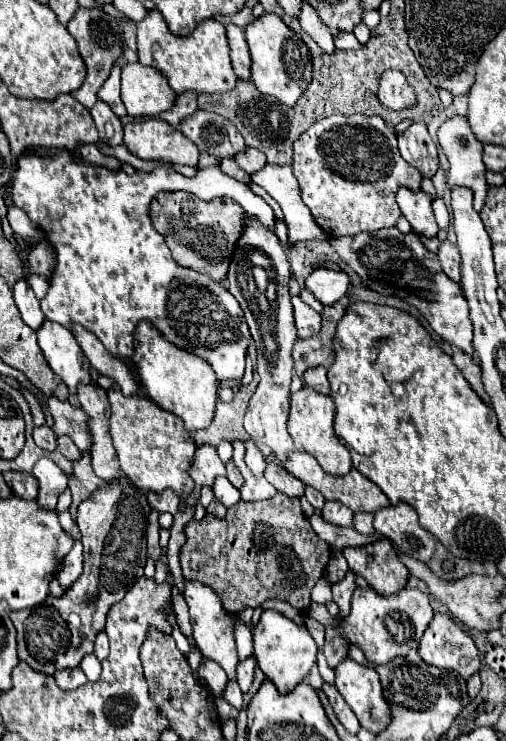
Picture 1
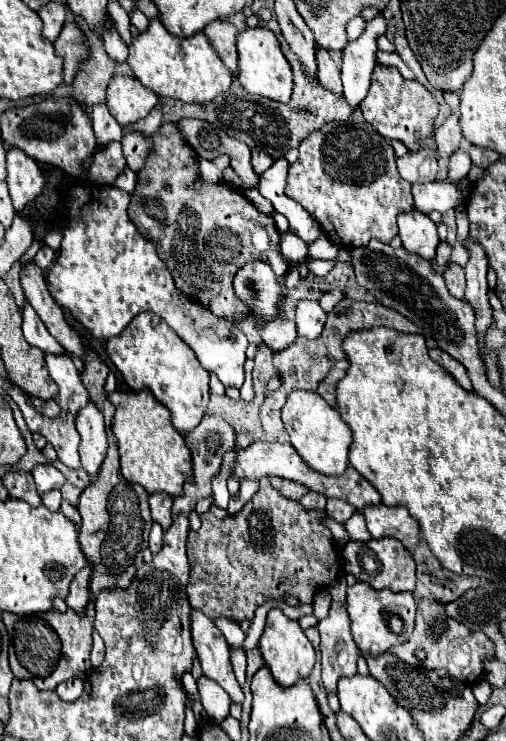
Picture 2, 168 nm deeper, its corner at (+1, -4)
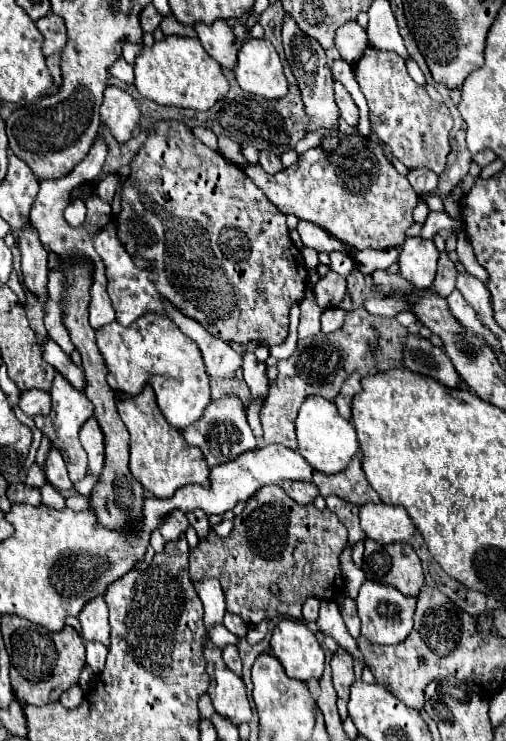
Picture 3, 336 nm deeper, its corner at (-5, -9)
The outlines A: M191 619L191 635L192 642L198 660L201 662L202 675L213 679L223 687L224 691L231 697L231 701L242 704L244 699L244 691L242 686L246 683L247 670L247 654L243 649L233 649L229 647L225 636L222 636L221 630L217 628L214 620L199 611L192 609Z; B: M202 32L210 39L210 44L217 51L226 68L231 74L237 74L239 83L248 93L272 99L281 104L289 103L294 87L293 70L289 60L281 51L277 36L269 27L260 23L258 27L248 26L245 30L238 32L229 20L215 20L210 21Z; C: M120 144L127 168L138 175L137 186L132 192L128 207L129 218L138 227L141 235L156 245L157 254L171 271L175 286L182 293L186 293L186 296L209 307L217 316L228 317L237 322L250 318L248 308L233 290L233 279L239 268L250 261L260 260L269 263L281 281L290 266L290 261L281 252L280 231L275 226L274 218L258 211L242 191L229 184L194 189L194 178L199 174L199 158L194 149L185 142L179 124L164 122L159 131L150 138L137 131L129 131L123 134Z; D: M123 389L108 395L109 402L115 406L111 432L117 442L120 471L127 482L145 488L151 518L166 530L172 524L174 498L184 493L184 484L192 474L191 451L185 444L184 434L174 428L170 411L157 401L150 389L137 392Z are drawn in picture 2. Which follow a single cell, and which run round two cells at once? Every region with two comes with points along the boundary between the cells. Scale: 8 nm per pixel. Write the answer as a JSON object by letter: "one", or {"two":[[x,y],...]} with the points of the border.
{"A":{"two":[[230,648],[229,660],[232,671],[236,681],[241,686]]},"B":{"two":[[238,32],[236,37],[238,52],[237,73]]},"C":{"two":[[151,138],[152,151],[146,157],[142,167],[136,172]]},"D":{"two":[[148,494],[163,491],[174,497]]}}

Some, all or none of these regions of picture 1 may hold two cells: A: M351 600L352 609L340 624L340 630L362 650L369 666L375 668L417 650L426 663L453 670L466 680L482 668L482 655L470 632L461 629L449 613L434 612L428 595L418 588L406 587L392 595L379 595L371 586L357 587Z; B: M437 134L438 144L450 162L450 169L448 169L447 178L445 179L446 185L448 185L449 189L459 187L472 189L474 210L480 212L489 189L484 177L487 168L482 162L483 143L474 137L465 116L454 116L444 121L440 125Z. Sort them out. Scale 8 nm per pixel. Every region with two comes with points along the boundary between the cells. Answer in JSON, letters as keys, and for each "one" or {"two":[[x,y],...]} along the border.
{"A":{"two":[[434,612],[423,630],[417,649]]},"B":"one"}

